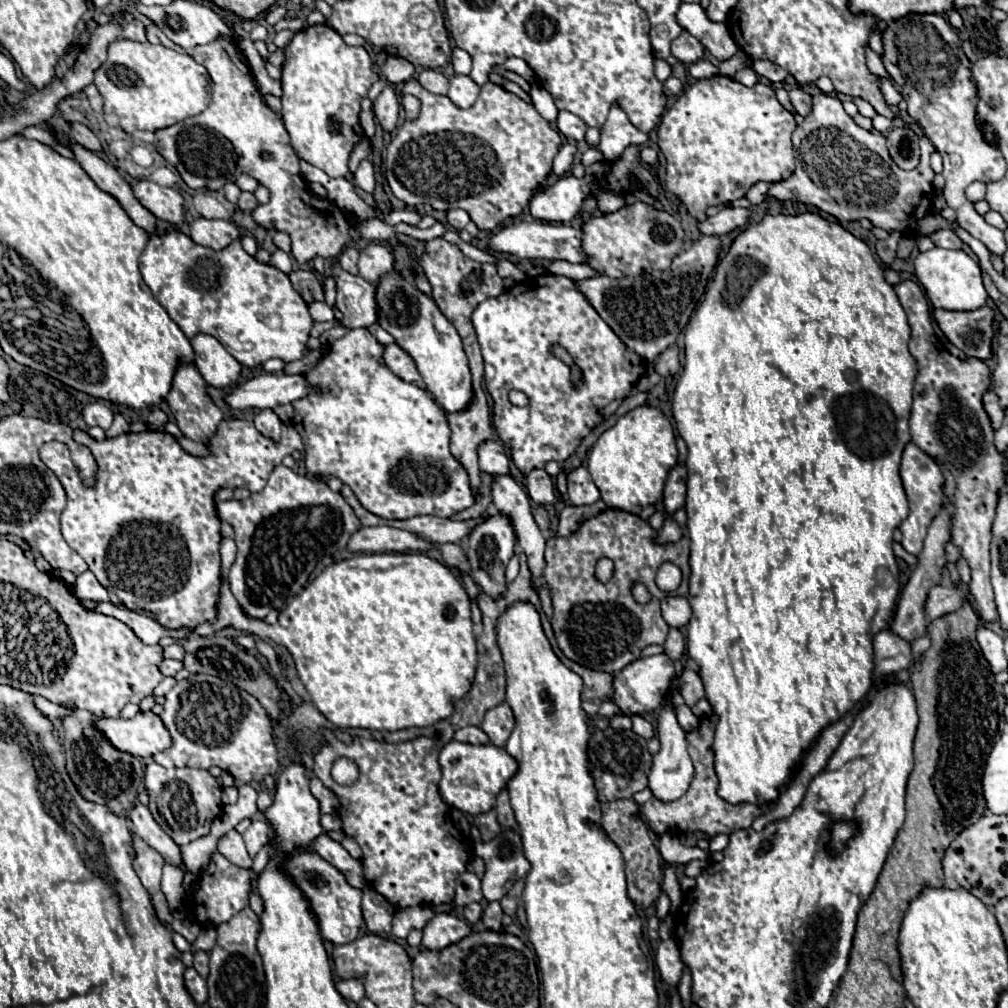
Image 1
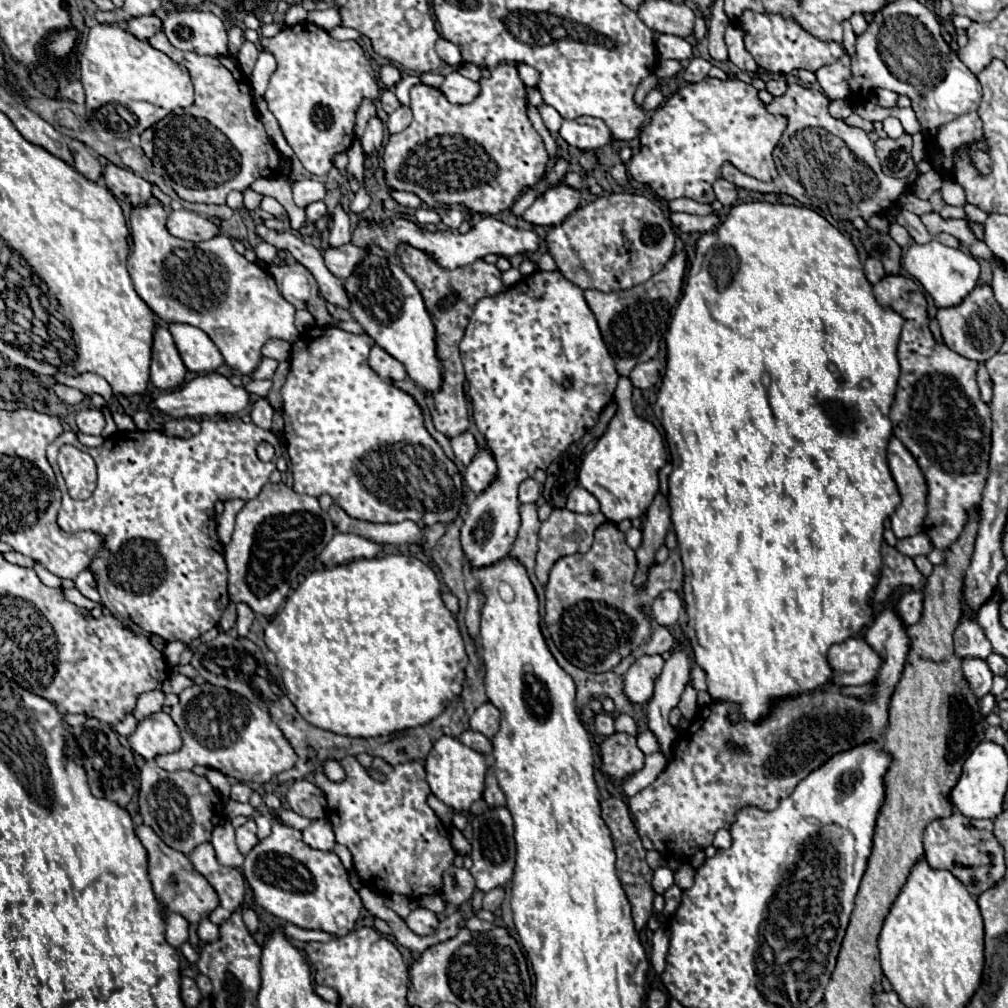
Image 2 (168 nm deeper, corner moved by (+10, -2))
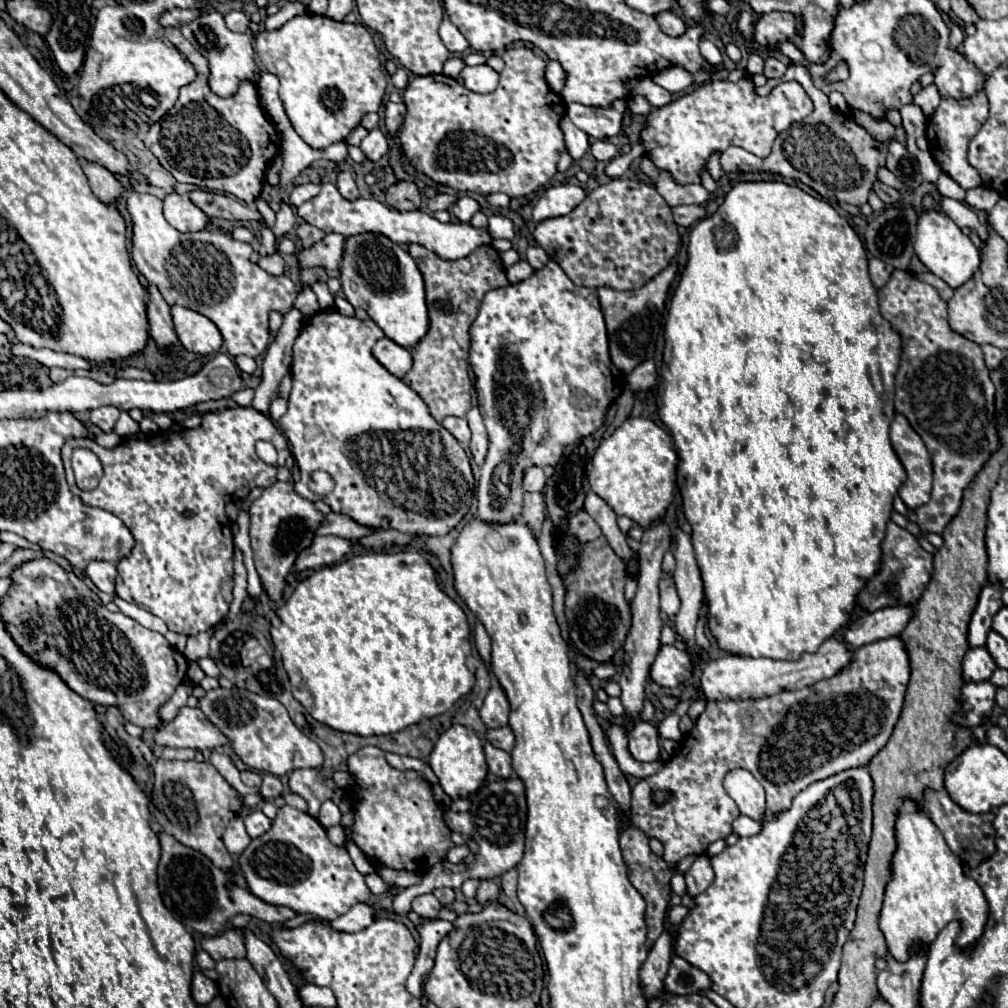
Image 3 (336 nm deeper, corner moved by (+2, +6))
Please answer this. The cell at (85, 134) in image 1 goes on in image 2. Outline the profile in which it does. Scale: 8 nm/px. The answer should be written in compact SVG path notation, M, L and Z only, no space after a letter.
M69 140L69 150L75 156L75 170L81 172L85 178L97 182L97 178L101 176L101 170L103 170L101 160L95 158L91 154L91 150L83 142L79 142L79 140Z

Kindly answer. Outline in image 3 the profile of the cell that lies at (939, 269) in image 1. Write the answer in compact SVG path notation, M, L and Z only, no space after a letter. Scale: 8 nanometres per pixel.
M923 210L919 224L917 224L915 252L917 252L919 260L933 274L943 278L951 288L959 288L979 268L979 250L973 246L969 236L965 236L961 232L961 228L947 214L937 212L937 210Z

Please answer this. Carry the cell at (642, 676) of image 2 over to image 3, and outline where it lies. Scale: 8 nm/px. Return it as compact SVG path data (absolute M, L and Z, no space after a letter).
M661 646L651 666L651 680L655 680L663 688L675 688L691 680L693 668L695 656L691 652L679 650L675 646Z

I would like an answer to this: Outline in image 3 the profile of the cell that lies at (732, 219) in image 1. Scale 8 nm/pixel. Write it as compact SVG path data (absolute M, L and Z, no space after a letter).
M675 206L673 210L673 220L677 226L693 226L697 220L701 220L705 216L705 210L701 206Z

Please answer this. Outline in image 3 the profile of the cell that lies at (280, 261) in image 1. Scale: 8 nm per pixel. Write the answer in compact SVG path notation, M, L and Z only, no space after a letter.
M281 202L281 210L277 212L277 222L275 222L275 228L273 228L275 234L277 234L277 238L281 238L289 230L293 230L295 228L295 220L297 220L297 216L295 216L293 208L289 204Z

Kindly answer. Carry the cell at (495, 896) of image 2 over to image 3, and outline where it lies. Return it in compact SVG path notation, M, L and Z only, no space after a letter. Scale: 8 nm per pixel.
M481 880L479 888L477 888L477 894L475 894L475 900L485 906L489 902L495 902L497 894L499 894L499 888L497 888L497 884L493 880Z

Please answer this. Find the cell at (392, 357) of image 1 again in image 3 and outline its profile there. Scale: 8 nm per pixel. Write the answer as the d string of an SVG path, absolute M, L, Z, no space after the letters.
M385 336L375 342L373 356L397 378L403 378L413 366L411 352L407 348L399 346L397 342L393 342L391 338L385 338Z

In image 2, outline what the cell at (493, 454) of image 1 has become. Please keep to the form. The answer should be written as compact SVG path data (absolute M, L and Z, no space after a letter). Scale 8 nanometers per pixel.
M471 432L461 434L459 438L453 438L453 440L451 440L451 446L453 446L455 456L457 456L465 466L469 466L471 460L475 458L475 454L477 454L477 442L475 442L475 438L473 438Z

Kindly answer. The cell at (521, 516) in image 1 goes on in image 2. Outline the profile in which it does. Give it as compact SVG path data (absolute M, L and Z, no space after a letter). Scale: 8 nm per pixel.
M479 448L473 462L467 466L463 478L475 494L481 494L483 490L487 490L497 478L497 464L495 464L493 456L487 450Z

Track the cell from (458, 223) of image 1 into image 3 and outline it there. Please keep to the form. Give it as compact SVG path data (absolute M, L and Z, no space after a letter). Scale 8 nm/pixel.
M461 196L461 198L451 206L451 210L453 210L453 214L455 214L455 218L457 218L459 222L469 222L471 216L473 216L479 208L481 208L479 202L473 200L471 196Z

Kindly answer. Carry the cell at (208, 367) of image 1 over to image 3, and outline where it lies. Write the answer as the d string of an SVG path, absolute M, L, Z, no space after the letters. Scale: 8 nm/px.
M171 306L171 316L175 332L187 350L195 354L219 352L223 338L219 328L207 316L183 306Z

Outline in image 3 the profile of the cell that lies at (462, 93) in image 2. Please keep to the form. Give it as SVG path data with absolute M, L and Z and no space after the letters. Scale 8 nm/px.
M481 64L481 66L465 66L461 70L457 82L463 84L471 92L487 94L487 92L493 92L497 88L499 74L493 68L489 68L487 64Z

